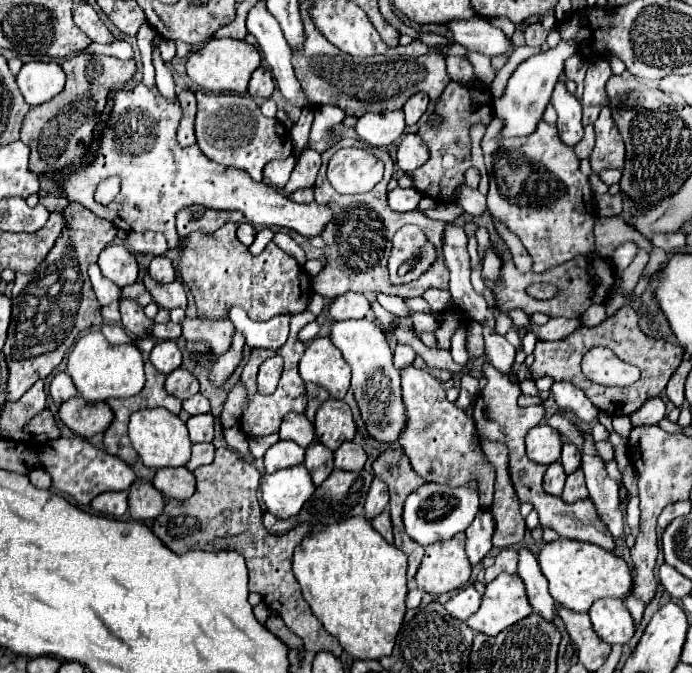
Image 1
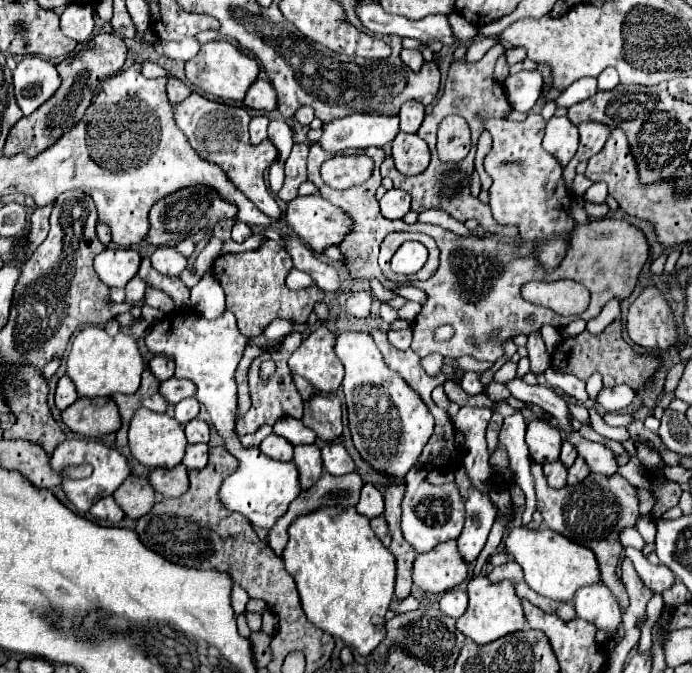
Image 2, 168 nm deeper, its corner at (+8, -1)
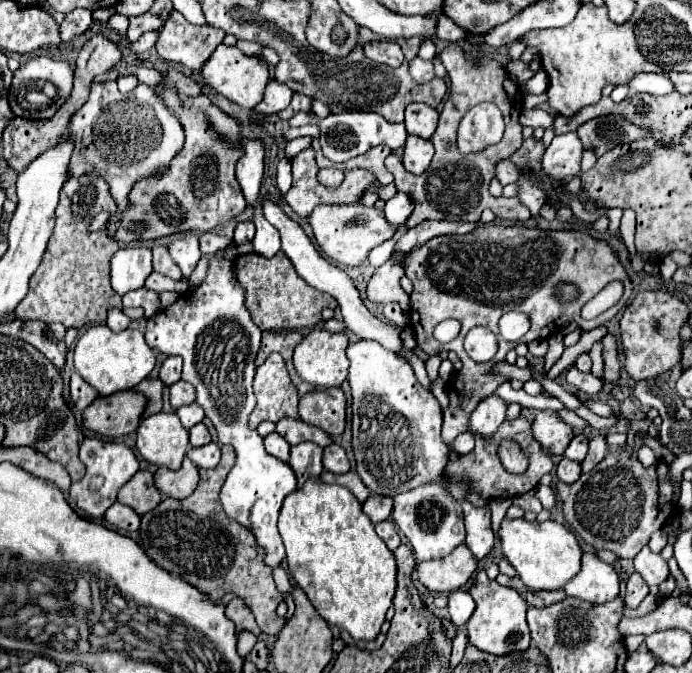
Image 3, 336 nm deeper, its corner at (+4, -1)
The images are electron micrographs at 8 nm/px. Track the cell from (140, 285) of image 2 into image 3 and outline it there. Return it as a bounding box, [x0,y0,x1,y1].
[146,273,188,293]

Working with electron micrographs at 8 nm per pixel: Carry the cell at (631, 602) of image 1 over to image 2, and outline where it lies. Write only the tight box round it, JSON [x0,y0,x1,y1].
[530,463,638,609]

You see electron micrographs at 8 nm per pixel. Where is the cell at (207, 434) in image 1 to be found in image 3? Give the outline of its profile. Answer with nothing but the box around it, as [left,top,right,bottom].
[190,423,210,447]

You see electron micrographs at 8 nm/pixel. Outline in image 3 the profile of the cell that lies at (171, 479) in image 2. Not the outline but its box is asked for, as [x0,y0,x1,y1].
[154,457,198,499]

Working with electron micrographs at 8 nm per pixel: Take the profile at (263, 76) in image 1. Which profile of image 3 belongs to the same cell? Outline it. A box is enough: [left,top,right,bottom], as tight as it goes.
[256,81,292,115]

